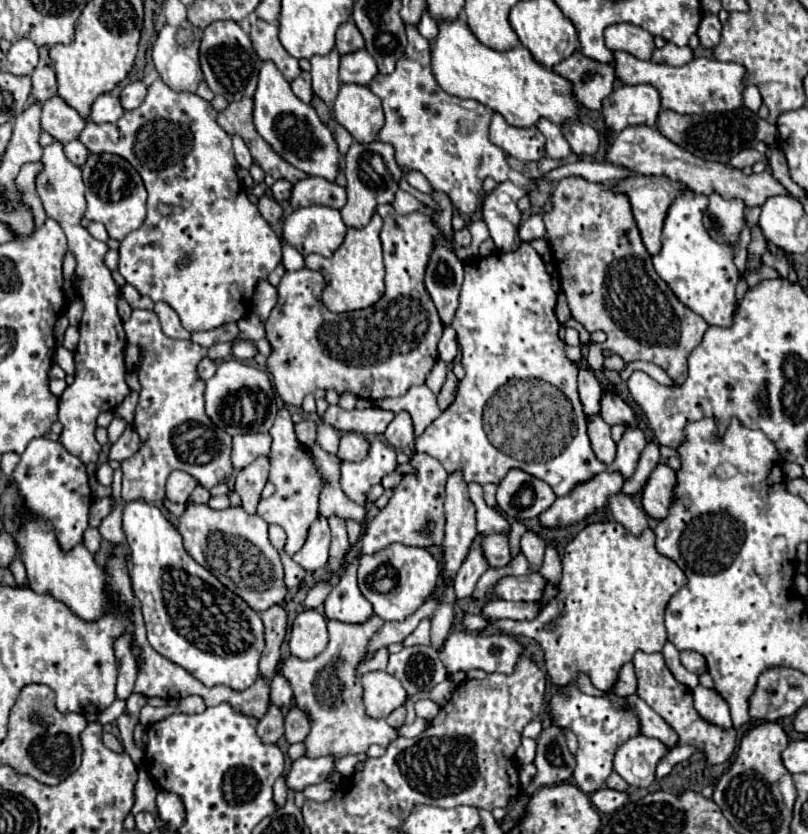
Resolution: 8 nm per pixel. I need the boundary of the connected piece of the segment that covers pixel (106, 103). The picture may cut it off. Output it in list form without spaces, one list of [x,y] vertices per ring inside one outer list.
[[[105,93],[105,95],[95,99],[89,119],[95,123],[111,123],[111,121],[117,121],[123,113],[125,113],[125,109],[121,105],[119,95]]]

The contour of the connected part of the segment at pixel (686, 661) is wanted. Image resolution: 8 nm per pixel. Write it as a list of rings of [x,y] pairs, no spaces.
[[[681,651],[681,663],[687,671],[701,675],[703,671],[707,671],[707,663],[705,657],[699,655],[697,651]]]

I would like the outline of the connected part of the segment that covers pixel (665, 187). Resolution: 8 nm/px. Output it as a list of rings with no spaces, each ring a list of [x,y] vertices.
[[[637,175],[637,177],[627,177],[619,183],[613,185],[613,191],[621,191],[629,197],[629,203],[633,207],[633,215],[637,221],[637,227],[641,231],[643,243],[647,247],[647,251],[651,255],[657,255],[661,251],[661,231],[663,231],[663,223],[665,223],[665,215],[673,203],[673,199],[681,197],[687,191],[687,185],[681,181],[673,181],[667,177],[645,177],[645,175]]]

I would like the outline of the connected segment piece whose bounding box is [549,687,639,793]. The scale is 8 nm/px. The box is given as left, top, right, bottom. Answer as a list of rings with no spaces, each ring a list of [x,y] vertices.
[[[569,687],[565,695],[559,695],[559,693],[553,695],[549,701],[549,709],[551,709],[553,723],[557,723],[559,727],[571,729],[577,735],[579,749],[575,753],[575,759],[577,759],[577,767],[573,773],[575,785],[585,793],[593,793],[601,789],[605,779],[613,771],[611,767],[613,767],[615,749],[625,739],[639,733],[637,719],[633,719],[633,715],[623,707],[621,697],[613,693],[609,693],[607,697],[591,697],[591,695],[577,691],[575,687]]]

